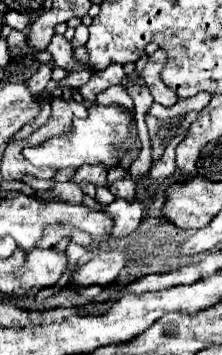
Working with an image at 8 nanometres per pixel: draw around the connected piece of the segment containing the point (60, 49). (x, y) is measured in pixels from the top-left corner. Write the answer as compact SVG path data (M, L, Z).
M56 34L56 36L52 38L52 42L48 44L46 50L52 54L54 64L60 66L60 68L66 68L68 72L88 68L86 64L78 64L78 62L72 58L72 46L70 46L70 42L68 42L64 36L58 36L58 34Z

